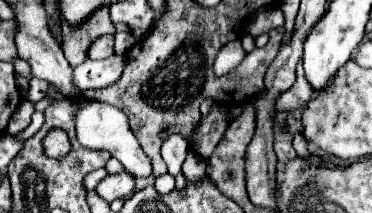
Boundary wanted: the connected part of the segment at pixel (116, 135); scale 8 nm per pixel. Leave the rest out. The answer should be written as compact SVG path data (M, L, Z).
M84 102L78 110L78 120L76 120L76 138L82 146L92 148L92 150L108 150L114 158L118 158L124 168L136 176L136 178L148 178L152 176L152 164L148 156L142 152L138 140L130 132L128 118L120 108L110 106L110 104L100 104L100 102Z

